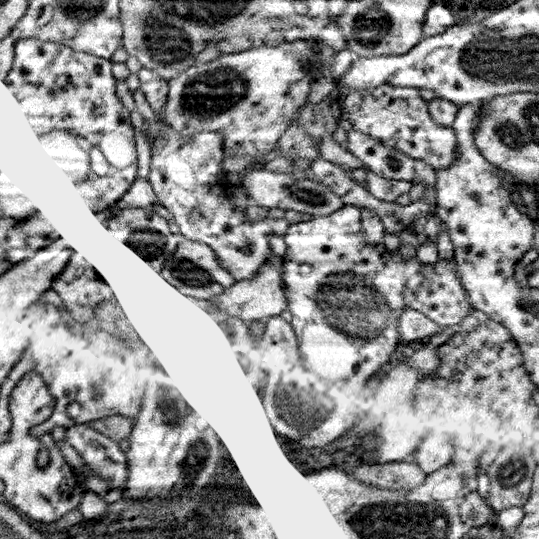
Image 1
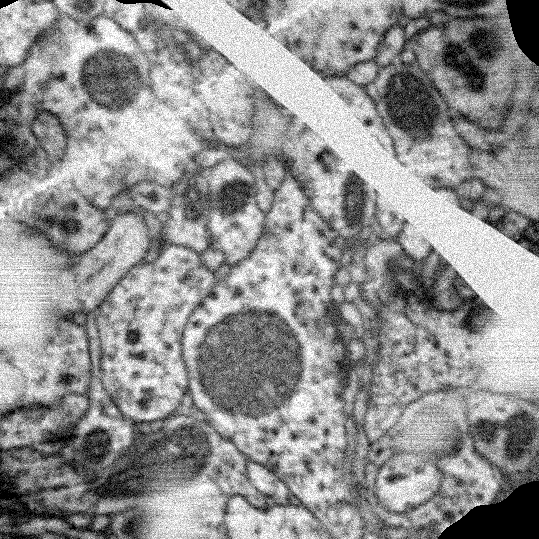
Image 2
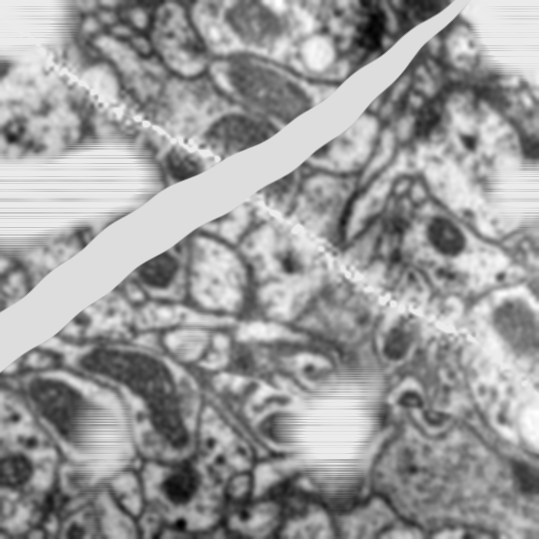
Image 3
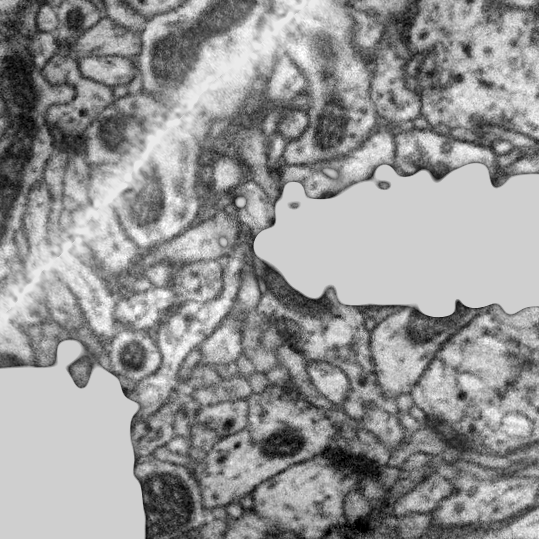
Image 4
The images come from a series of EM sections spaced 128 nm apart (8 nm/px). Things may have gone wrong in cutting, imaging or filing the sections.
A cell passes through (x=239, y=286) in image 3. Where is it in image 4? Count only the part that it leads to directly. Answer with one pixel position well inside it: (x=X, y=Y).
(x=321, y=190)

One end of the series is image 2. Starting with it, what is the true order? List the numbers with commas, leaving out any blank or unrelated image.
2, 1, 4, 3

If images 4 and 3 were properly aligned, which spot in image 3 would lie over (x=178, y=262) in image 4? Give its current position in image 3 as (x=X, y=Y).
(x=302, y=388)

